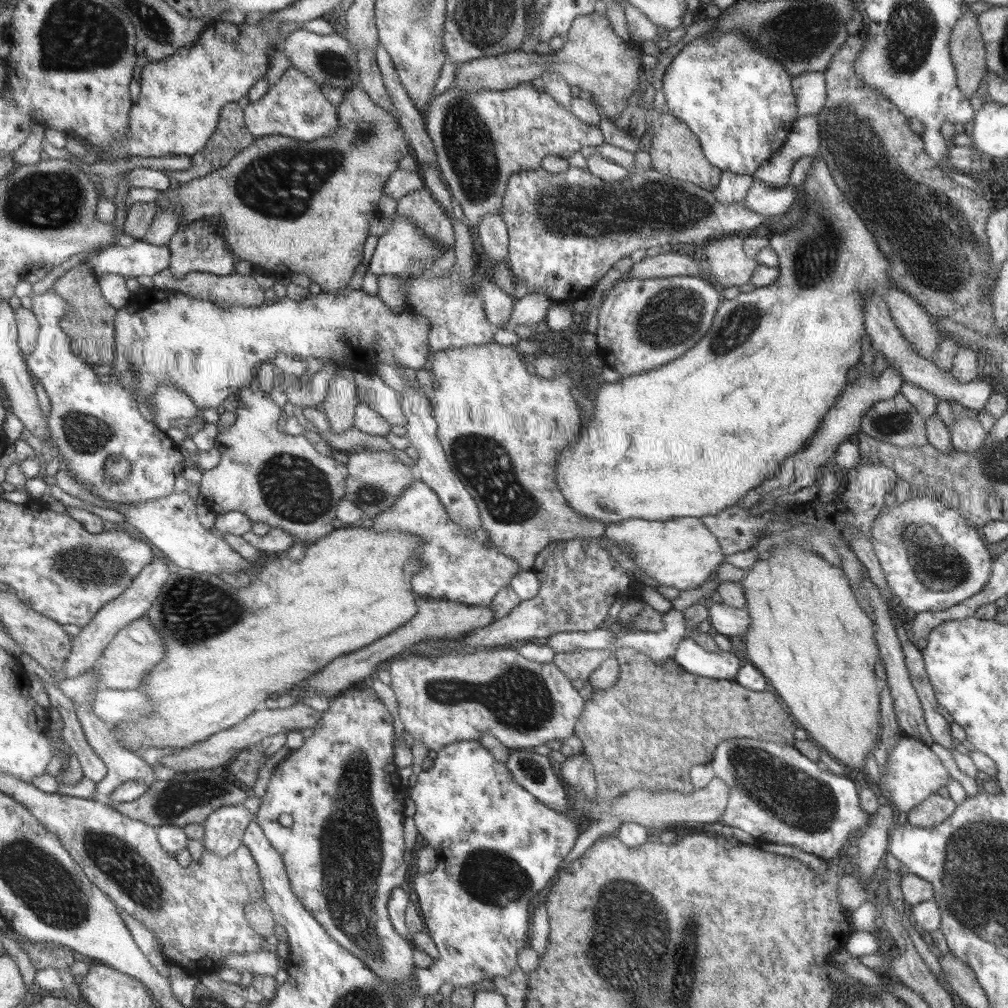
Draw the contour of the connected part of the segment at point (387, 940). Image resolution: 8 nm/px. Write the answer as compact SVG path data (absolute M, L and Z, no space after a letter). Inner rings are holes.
M369 681L361 682L346 689L342 694L335 696L330 701L330 708L322 713L318 719L316 727L312 730L314 733L305 736L305 744L298 749L293 749L290 755L282 763L275 763L275 769L266 788L266 795L262 799L257 811L255 811L255 821L260 825L261 830L268 838L271 846L279 852L282 863L284 864L288 881L293 894L300 900L300 903L319 921L338 944L345 946L351 953L365 962L378 977L393 984L394 982L404 982L412 968L414 968L413 951L416 949L411 941L406 940L401 933L394 928L393 922L389 917L388 903L392 899L395 888L400 888L406 880L408 874L408 864L404 862L404 836L402 836L402 820L404 820L404 786L398 780L396 764L394 764L394 718L386 710L386 706L380 701L378 694L374 691ZM288 814L292 818L291 826L283 826L280 823L280 816Z

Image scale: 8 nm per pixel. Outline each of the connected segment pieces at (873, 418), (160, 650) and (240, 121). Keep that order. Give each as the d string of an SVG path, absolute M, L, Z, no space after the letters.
M901 393L891 400L876 402L861 419L861 432L902 448L928 443L925 420Z
M140 617L138 620L130 621L130 624L121 628L114 640L104 649L93 666L94 672L103 687L114 690L138 690L144 675L166 658L166 650L162 644L166 642L160 640L160 633L156 632L154 624L150 624L148 618Z
M238 102L225 104L220 110L214 134L207 140L200 155L192 158L190 168L179 176L174 174L176 180L179 184L186 184L217 171L230 163L236 153L252 146L255 138L245 124L244 108Z

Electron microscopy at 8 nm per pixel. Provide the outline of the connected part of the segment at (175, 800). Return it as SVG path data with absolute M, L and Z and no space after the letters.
M200 769L194 772L176 773L170 780L156 780L146 789L142 796L132 802L114 802L109 799L107 804L118 809L126 816L134 820L145 821L146 824L158 828L162 825L174 825L186 827L186 824L202 823L218 808L232 804L242 804L248 799L248 790L242 790L226 780L224 776L218 776L218 772L210 769Z

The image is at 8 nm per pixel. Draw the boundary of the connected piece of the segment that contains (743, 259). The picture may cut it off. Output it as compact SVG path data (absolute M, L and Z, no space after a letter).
M735 234L716 239L698 248L705 258L710 282L718 288L742 286L750 282L759 262L744 253L744 241Z

